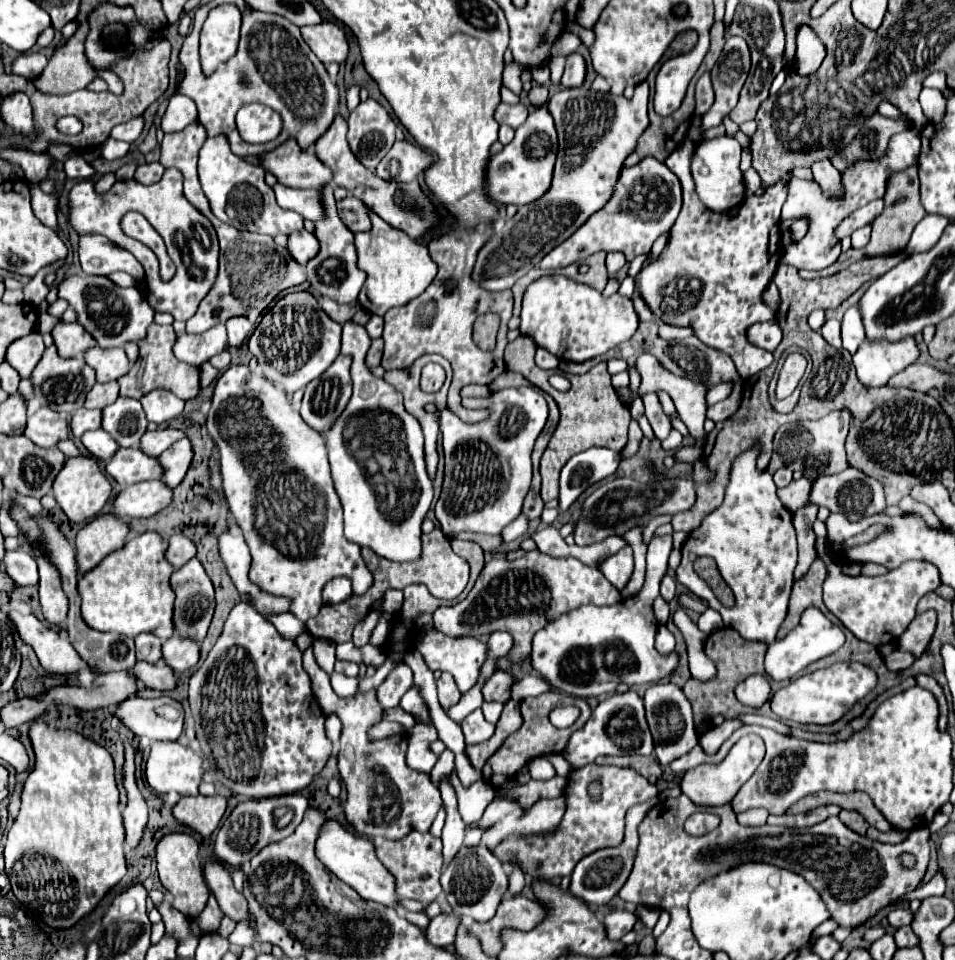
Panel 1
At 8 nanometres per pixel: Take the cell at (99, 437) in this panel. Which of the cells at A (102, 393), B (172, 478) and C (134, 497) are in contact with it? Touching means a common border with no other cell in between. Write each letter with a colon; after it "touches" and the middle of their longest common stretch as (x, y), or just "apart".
A: apart
B: apart
C: apart

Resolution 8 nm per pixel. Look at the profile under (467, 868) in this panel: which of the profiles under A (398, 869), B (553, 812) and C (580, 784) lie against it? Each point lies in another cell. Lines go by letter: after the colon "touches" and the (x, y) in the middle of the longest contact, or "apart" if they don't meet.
A: touches (440, 881)
B: touches (486, 846)
C: touches (498, 857)

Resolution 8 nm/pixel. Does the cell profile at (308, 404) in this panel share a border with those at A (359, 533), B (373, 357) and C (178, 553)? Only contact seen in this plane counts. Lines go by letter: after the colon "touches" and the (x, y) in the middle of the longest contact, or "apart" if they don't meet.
A: touches (351, 391)
B: apart
C: apart

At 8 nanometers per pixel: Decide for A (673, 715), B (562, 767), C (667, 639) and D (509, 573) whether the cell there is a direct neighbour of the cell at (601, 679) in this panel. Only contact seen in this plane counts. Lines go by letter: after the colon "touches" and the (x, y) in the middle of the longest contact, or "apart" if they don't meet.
A: touches (651, 683)
B: apart
C: touches (656, 647)
D: touches (566, 612)

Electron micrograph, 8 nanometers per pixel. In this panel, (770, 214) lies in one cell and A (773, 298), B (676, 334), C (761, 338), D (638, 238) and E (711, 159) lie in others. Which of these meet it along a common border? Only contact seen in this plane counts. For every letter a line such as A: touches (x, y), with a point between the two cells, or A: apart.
A: touches (765, 302)
B: touches (678, 325)
C: touches (753, 342)
D: touches (681, 191)
E: touches (695, 186)

